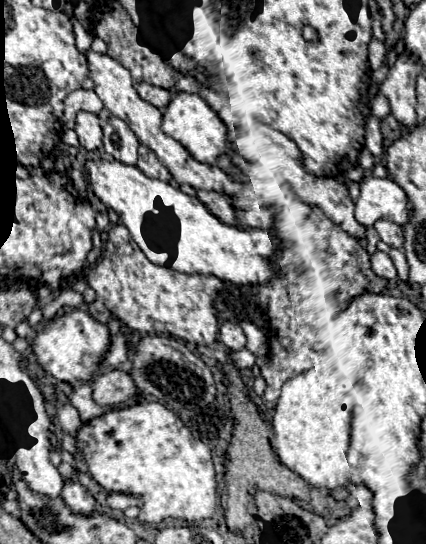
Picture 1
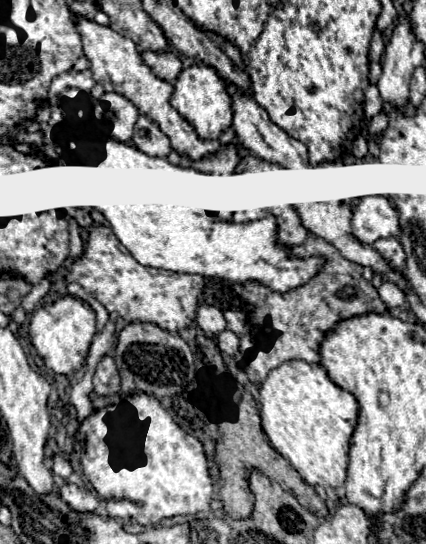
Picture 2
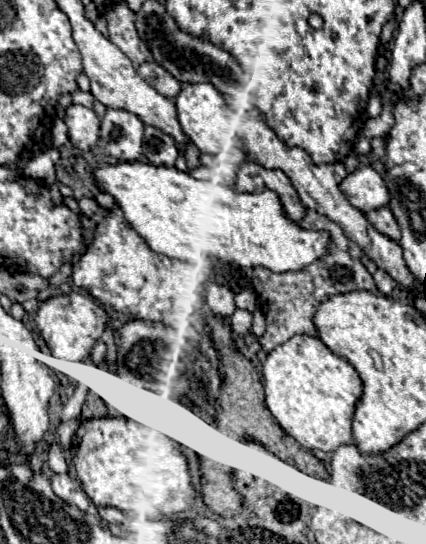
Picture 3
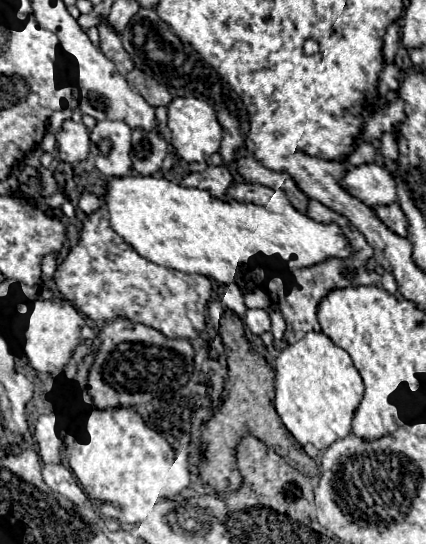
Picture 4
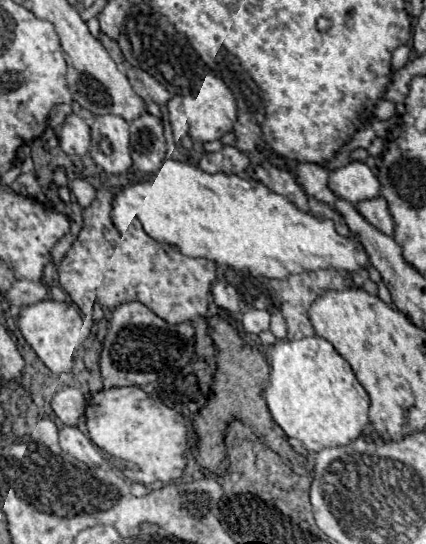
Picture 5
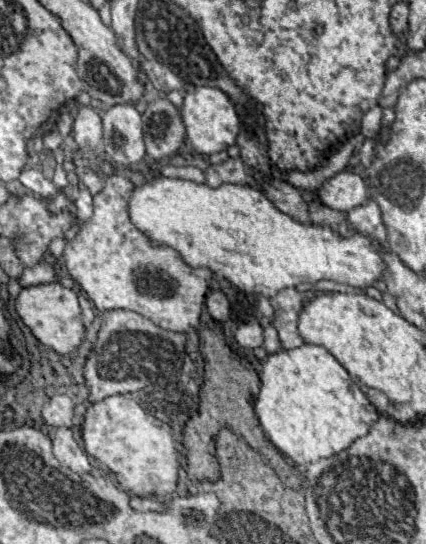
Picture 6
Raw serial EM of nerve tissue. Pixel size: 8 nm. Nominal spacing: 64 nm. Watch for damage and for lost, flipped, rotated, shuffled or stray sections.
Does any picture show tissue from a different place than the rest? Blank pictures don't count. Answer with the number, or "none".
none

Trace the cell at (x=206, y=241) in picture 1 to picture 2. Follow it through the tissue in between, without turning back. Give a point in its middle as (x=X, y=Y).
(x=167, y=235)

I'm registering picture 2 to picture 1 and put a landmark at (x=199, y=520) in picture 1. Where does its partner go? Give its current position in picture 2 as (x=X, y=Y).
(x=201, y=518)

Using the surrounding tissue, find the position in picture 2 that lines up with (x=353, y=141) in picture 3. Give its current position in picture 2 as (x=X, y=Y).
(x=350, y=139)

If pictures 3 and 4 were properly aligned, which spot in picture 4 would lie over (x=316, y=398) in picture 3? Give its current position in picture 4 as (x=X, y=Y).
(x=320, y=397)

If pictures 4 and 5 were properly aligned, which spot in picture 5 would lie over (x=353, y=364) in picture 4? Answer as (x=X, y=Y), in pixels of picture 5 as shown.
(x=356, y=375)

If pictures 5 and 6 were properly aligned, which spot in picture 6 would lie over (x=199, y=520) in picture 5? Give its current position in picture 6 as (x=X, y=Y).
(x=198, y=537)

